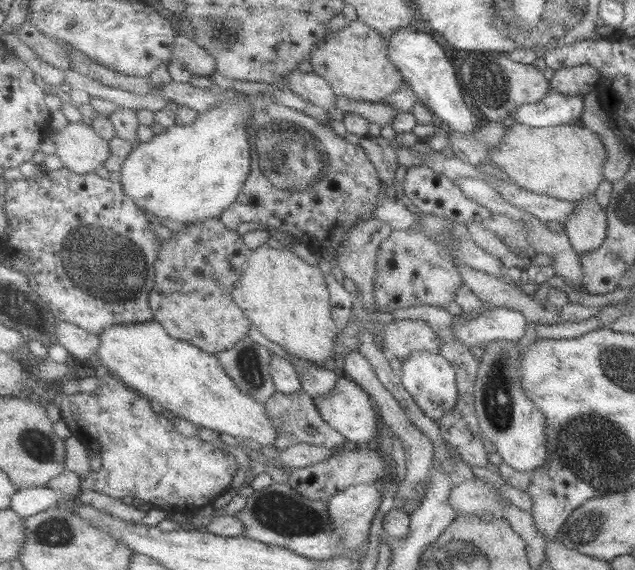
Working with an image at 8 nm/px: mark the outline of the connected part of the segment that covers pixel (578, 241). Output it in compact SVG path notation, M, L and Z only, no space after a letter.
M588 194L587 198L574 202L572 211L564 220L564 232L568 236L568 241L572 249L577 253L586 253L599 248L606 235L606 212L595 201L594 194Z

